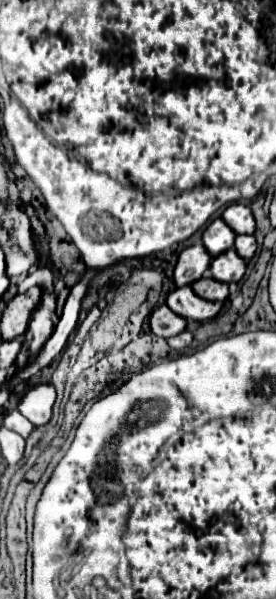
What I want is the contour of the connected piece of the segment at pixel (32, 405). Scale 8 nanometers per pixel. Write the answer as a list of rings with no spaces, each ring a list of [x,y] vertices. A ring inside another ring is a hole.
[[[36,385],[22,397],[18,411],[30,423],[34,423],[36,427],[42,427],[52,419],[54,399],[56,399],[56,391],[52,385]]]

